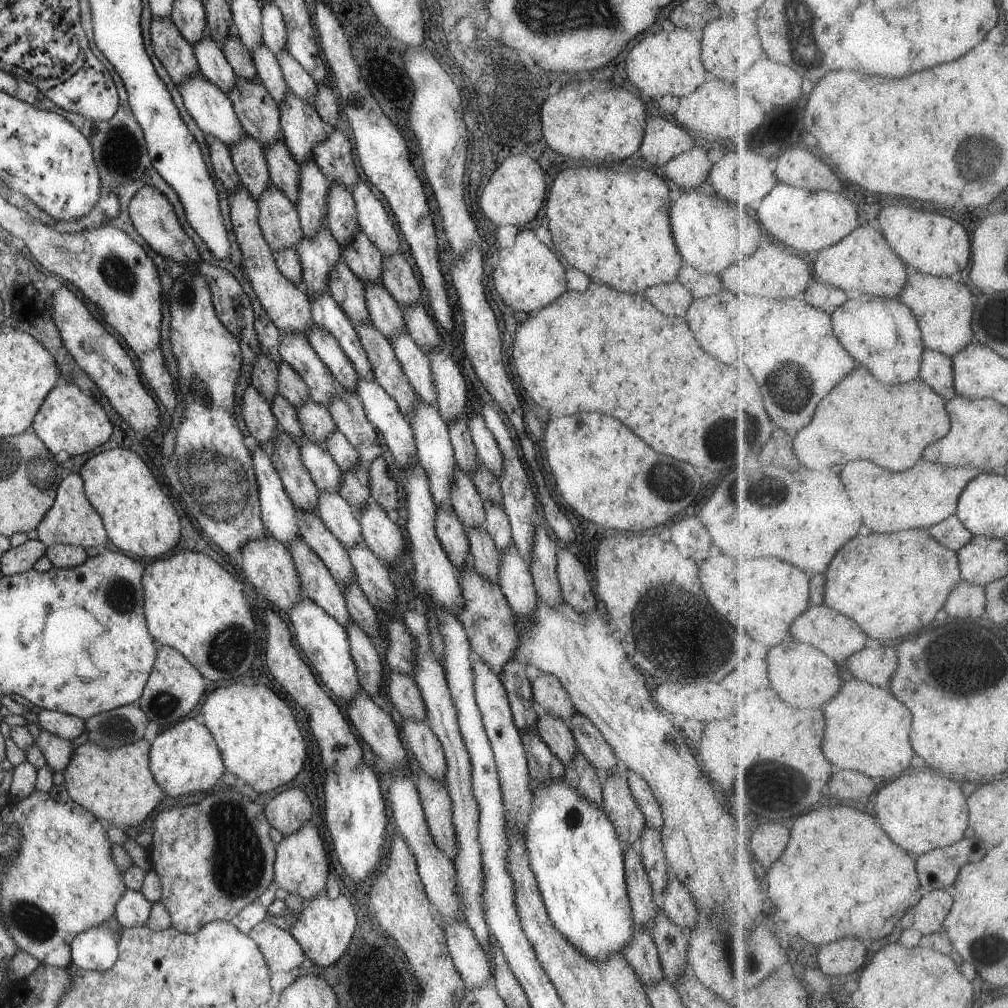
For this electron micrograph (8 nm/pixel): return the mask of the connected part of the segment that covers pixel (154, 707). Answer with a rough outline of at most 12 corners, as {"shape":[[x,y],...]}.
{"shape":[[160,646],[138,706],[167,729],[194,710],[208,680]]}

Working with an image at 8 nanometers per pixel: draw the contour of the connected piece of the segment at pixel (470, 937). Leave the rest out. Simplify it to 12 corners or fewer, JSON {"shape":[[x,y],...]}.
{"shape":[[464,922],[441,924],[465,990],[492,977],[490,962]]}

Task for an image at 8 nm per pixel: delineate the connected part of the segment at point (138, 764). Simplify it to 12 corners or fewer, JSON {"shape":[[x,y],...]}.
{"shape":[[146,739],[74,747],[63,784],[72,801],[120,827],[164,798]]}

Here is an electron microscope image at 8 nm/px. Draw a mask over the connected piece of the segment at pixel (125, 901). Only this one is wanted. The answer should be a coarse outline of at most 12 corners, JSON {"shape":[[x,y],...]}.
{"shape":[[127,888],[114,915],[120,927],[144,928],[152,903]]}

